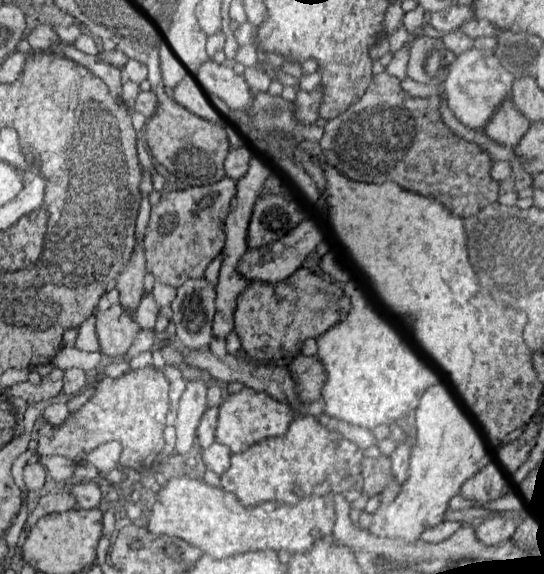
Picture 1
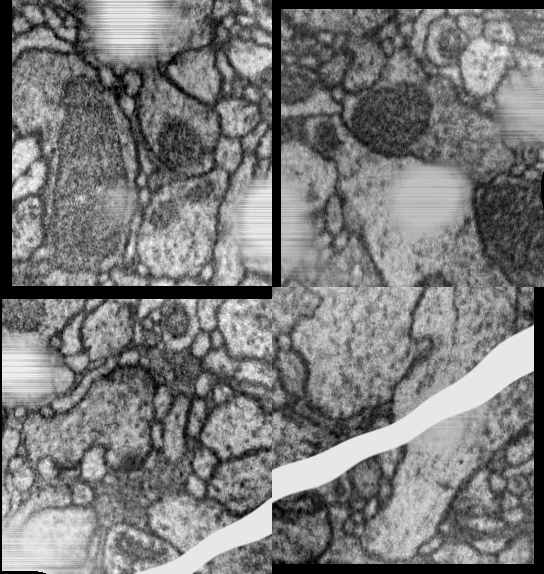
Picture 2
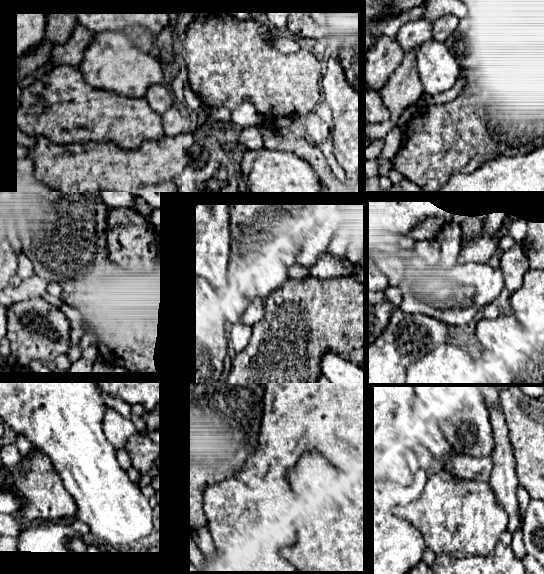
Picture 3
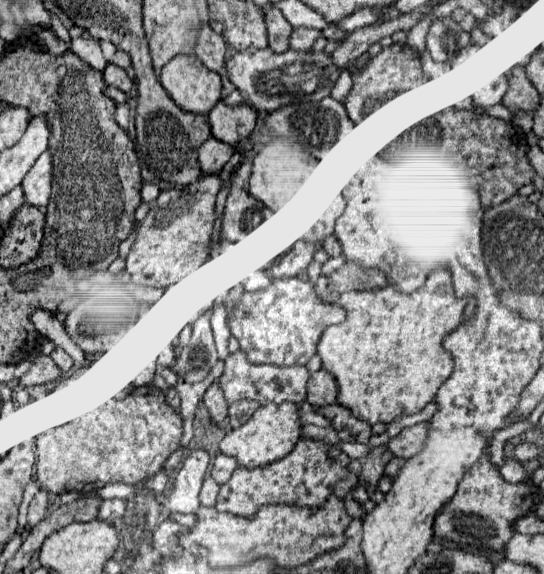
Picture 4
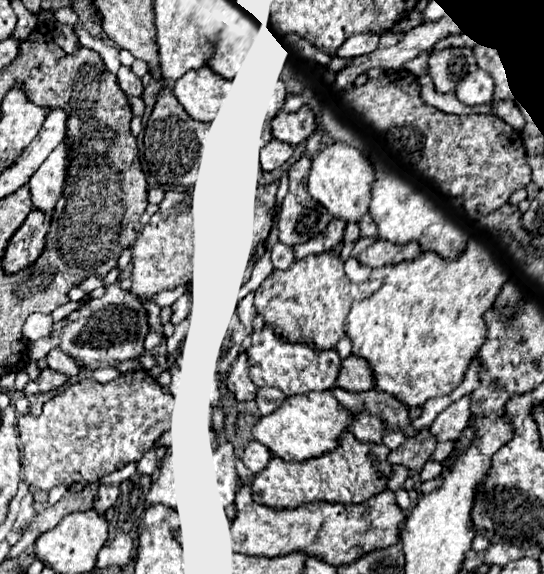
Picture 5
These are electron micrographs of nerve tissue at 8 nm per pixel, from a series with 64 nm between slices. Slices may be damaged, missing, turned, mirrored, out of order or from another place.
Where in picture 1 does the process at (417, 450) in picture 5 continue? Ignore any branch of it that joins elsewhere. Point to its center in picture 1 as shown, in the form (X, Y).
(377, 472)

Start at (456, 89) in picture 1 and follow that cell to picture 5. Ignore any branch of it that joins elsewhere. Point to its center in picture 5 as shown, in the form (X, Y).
(477, 89)

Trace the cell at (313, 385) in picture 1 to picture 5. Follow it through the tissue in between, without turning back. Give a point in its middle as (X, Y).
(356, 376)

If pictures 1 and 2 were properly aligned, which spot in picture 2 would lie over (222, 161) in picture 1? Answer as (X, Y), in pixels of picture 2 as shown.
(213, 149)

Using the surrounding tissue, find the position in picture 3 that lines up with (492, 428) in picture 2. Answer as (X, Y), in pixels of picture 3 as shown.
(17, 408)

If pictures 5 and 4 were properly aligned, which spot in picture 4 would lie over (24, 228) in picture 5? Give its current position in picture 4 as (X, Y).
(26, 222)

